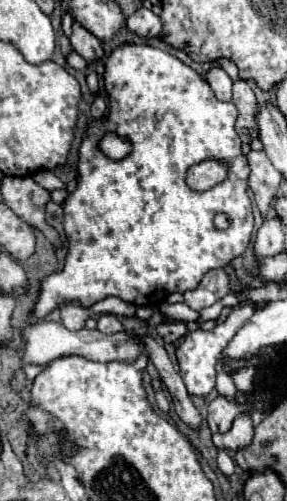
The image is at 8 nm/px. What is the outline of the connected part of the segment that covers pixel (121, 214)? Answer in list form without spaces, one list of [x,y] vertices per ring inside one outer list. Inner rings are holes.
[[[123,43],[113,49],[105,63],[103,85],[109,95],[109,115],[105,121],[91,119],[87,123],[87,133],[81,139],[77,187],[63,207],[63,229],[69,239],[69,249],[61,273],[41,279],[41,289],[31,311],[31,317],[37,319],[47,317],[55,307],[61,307],[67,301],[79,301],[83,307],[91,307],[107,297],[119,297],[137,307],[159,305],[165,301],[165,293],[185,293],[195,289],[207,271],[229,265],[245,251],[251,239],[253,207],[247,195],[249,163],[235,131],[235,105],[215,99],[209,83],[175,55],[135,43]],[[107,133],[117,133],[129,141],[133,147],[131,153],[119,161],[109,159],[99,149],[99,141]],[[207,159],[225,163],[229,175],[213,189],[195,193],[185,183],[185,171]],[[219,211],[231,217],[231,225],[223,231],[223,237],[213,227],[213,217]]]

